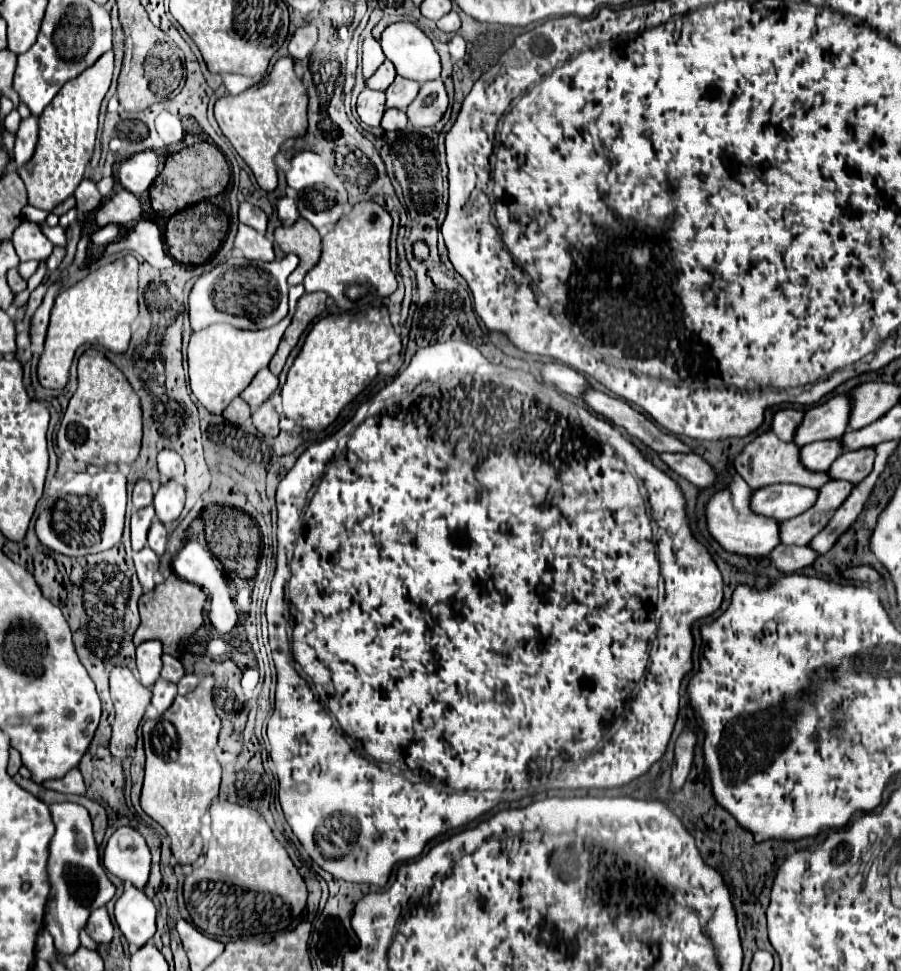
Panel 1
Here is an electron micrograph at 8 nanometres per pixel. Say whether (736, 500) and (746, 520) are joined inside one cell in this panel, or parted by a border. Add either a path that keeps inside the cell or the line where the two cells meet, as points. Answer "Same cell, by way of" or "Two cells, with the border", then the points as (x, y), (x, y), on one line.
Same cell, by way of (743, 510)

